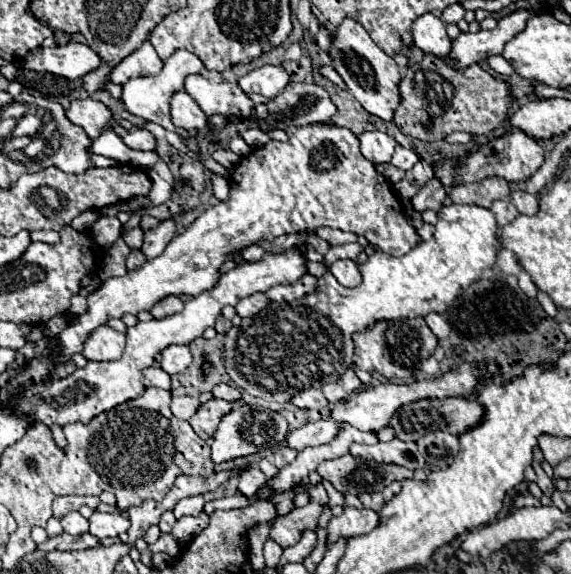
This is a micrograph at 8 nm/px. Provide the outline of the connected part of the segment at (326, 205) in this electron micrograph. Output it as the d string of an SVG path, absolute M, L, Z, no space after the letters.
M326 123L304 125L292 131L288 141L270 141L268 145L254 149L248 157L244 157L230 175L230 197L220 201L218 205L206 209L202 217L198 217L188 229L180 231L164 249L160 257L146 261L140 269L128 271L122 277L106 279L94 293L88 295L88 313L78 315L78 321L66 327L58 339L64 347L60 361L70 359L74 353L82 351L82 343L90 331L98 325L106 323L108 317L122 317L124 313L136 315L138 311L148 311L154 303L168 295L200 295L202 291L212 289L220 279L222 263L232 255L240 259L242 249L250 245L260 245L262 241L274 241L276 237L296 233L296 231L316 231L320 227L332 227L356 233L364 237L368 243L376 245L380 251L402 257L412 247L416 247L422 237L416 227L412 227L404 215L402 203L394 191L394 187L380 175L372 161L362 157L358 137L346 129Z

